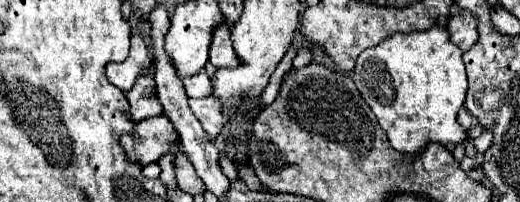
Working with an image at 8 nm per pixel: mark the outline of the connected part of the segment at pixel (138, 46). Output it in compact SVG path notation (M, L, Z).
M133 35L127 59L123 63L109 63L107 77L121 91L129 91L135 85L135 81L149 69L149 65L151 65L151 57L143 37Z

